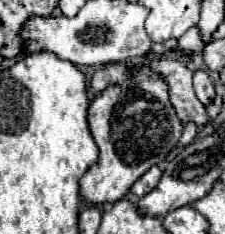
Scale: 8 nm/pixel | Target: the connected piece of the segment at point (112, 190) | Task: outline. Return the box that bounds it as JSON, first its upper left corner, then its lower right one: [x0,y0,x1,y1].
[80,68,182,204]

